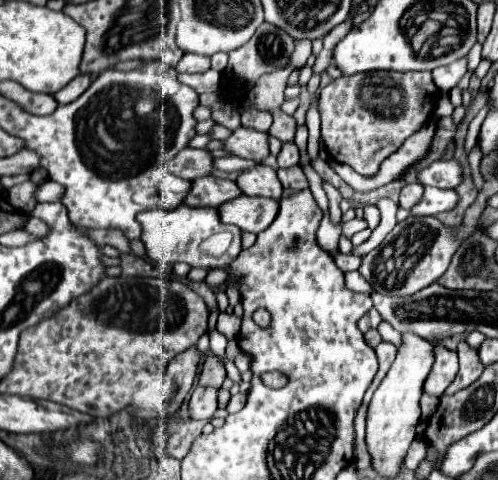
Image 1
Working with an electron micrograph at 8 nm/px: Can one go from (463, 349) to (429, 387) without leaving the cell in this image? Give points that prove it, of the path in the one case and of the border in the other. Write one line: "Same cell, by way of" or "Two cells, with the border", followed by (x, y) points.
Two cells, with the border (445, 394), (445, 390), (448, 388), (448, 385), (450, 385), (450, 383), (454, 381), (459, 371), (459, 357), (457, 351)

